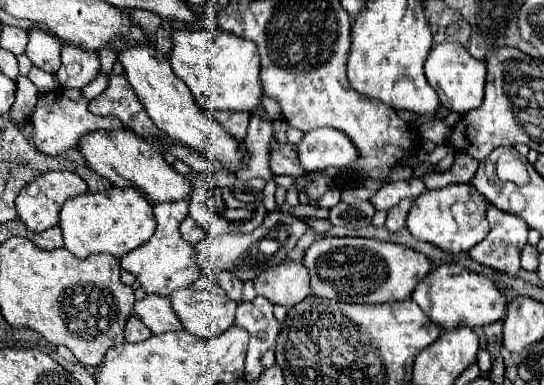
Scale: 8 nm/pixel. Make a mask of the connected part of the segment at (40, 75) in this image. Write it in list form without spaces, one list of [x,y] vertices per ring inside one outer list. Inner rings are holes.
[[[32,69],[32,71],[28,73],[28,79],[36,85],[36,89],[38,89],[38,93],[40,93],[40,95],[42,95],[42,93],[50,93],[52,89],[56,89],[56,87],[58,87],[56,77],[54,77],[54,75],[44,73],[42,69]]]

